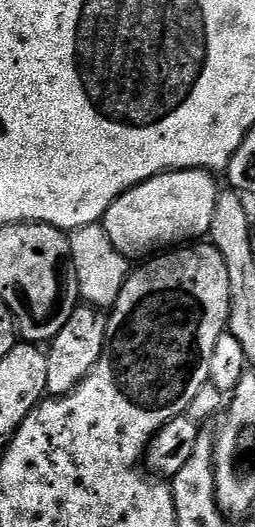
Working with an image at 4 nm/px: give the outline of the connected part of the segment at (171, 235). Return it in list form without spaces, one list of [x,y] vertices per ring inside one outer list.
[[[170,170],[125,191],[101,219],[113,248],[128,260],[146,259],[156,252],[206,239],[211,233],[213,212],[221,193],[211,178],[214,177],[206,171]]]

